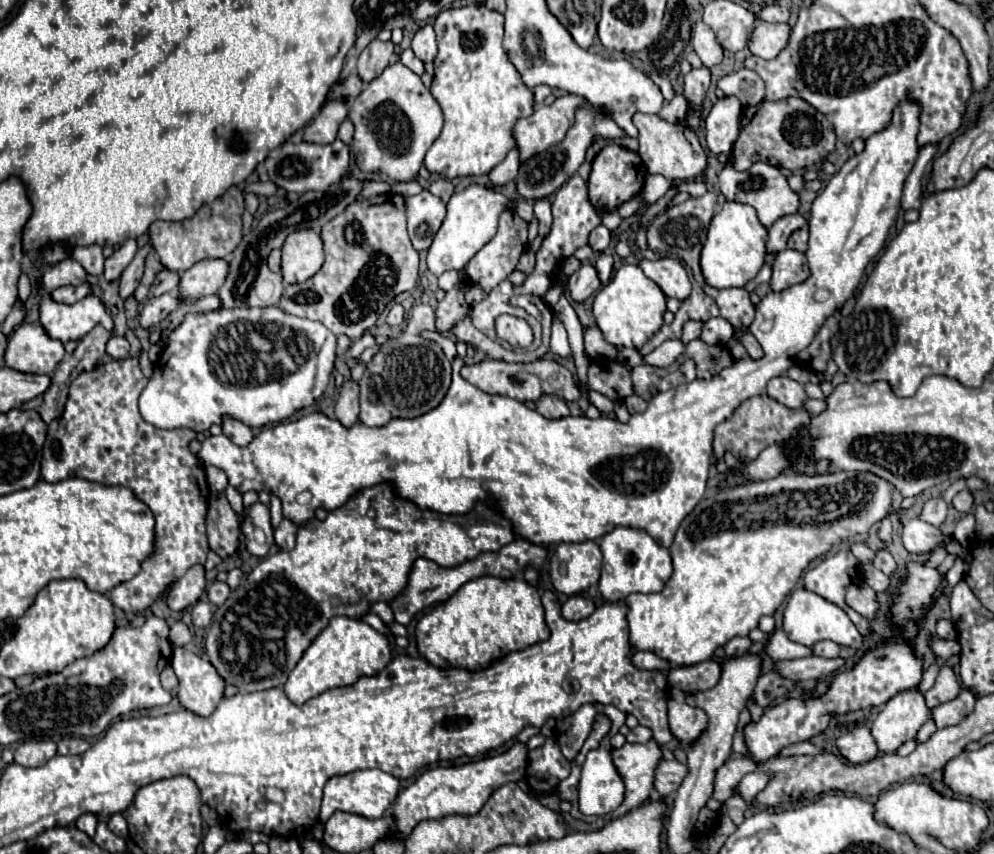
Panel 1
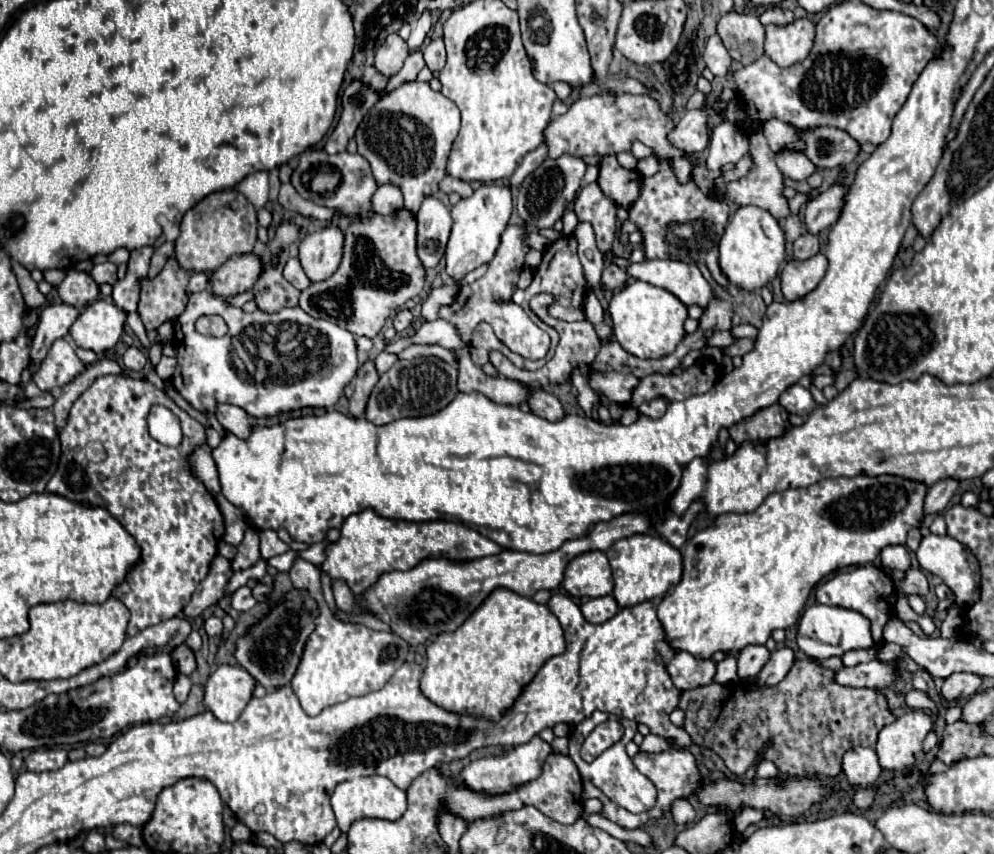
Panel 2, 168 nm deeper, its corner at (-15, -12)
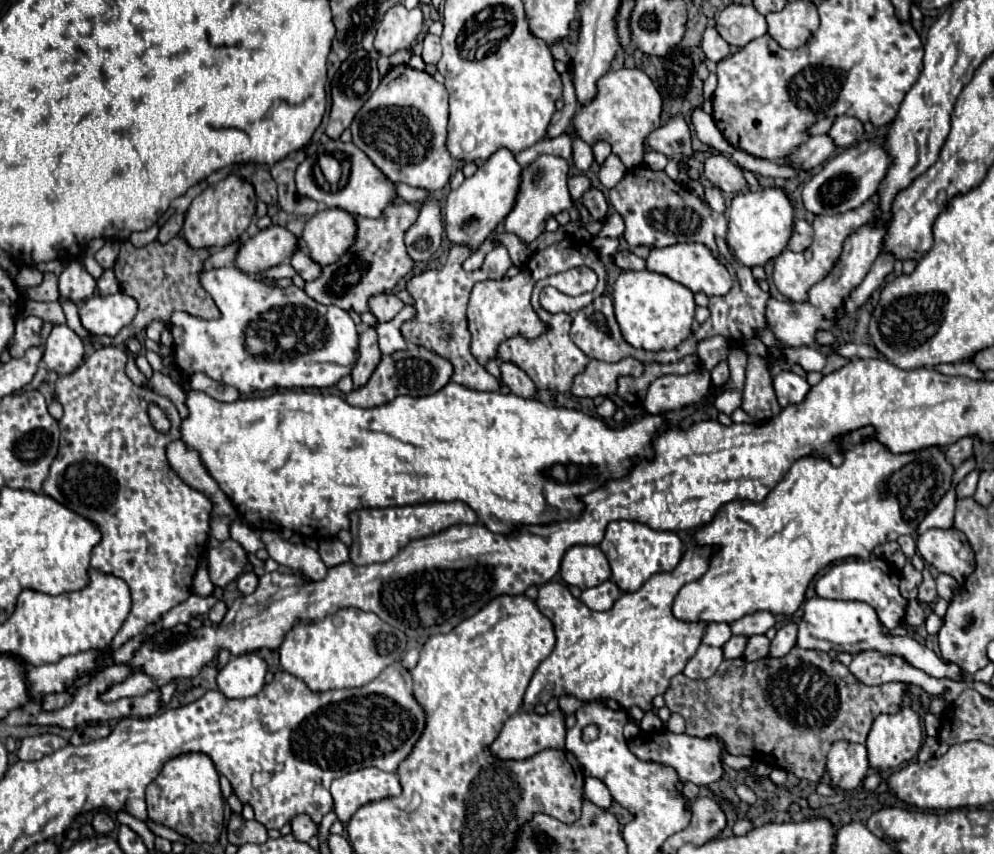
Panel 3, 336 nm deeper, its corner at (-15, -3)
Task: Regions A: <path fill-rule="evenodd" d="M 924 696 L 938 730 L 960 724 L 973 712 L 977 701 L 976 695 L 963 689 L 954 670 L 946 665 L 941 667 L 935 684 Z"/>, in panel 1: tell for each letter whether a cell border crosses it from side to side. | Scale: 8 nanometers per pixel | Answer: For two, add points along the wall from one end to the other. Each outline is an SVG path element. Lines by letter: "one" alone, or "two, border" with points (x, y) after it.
A: two, border (962, 688), (955, 697), (936, 705), (931, 711)

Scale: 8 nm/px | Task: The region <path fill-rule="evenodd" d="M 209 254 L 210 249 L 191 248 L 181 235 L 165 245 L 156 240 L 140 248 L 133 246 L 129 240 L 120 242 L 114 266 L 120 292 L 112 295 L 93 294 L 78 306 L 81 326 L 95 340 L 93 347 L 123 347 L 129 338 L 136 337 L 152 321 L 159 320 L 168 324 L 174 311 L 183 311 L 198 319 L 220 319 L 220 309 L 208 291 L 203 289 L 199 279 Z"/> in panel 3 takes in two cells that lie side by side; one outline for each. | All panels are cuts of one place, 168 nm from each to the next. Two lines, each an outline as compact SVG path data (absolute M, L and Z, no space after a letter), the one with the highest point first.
M182 236L175 237L165 245L153 241L145 247L135 247L128 241L120 242L120 251L114 266L114 274L120 285L120 292L133 297L138 303L138 312L129 323L115 337L94 336L93 347L125 346L127 340L136 337L137 333L144 331L152 321L159 320L168 324L174 311L183 311L204 320L217 320L221 318L220 309L203 289L200 274L204 261L209 257L210 249L194 249L188 245Z
M123 292L112 295L96 293L78 306L81 326L92 337L115 337L119 330L131 323L137 312L137 301Z

